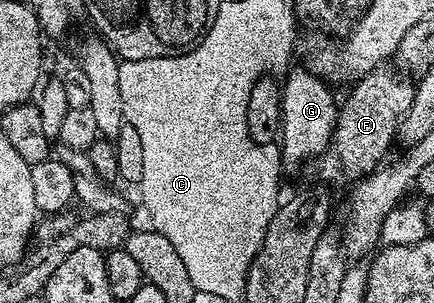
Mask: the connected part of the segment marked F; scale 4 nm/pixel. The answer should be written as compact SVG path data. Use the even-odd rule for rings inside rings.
M377 68L364 75L351 87L336 116L336 127L328 147L318 155L314 165L320 169L321 183L329 187L351 187L371 174L389 157L388 149L397 139L400 120L410 104L414 104L416 87L395 69ZM396 73L396 74L395 74ZM408 82L409 83L408 83ZM329 182L329 183L328 183Z

